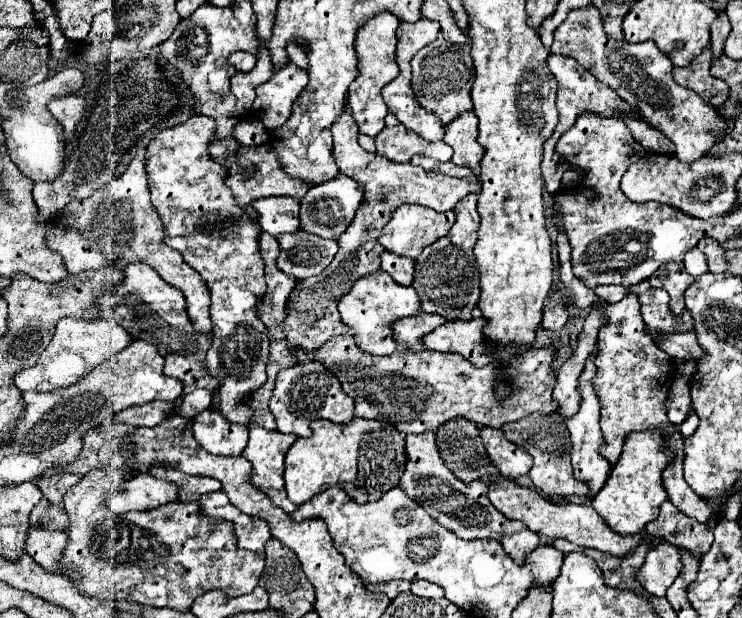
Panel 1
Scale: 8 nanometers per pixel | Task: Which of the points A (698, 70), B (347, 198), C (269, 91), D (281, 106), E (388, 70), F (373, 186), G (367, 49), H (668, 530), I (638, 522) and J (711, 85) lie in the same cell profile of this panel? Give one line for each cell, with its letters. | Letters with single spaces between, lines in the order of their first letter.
A J
B
C D
E G
F
H
I

